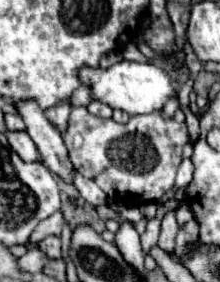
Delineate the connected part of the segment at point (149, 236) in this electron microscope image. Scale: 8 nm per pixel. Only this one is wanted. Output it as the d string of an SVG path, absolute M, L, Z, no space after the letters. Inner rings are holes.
M170 199L164 207L158 207L156 217L148 221L146 231L144 231L144 235L142 235L142 249L144 249L144 253L150 253L150 249L156 247L156 243L158 243L158 233L160 233L160 219L162 219L162 215L164 215L168 209L174 209L174 207L178 207L178 203L176 203L174 199Z

